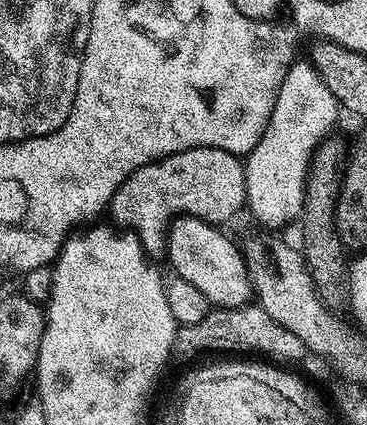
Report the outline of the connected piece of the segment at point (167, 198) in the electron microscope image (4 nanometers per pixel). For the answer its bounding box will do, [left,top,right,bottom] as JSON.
[109,148,246,259]

